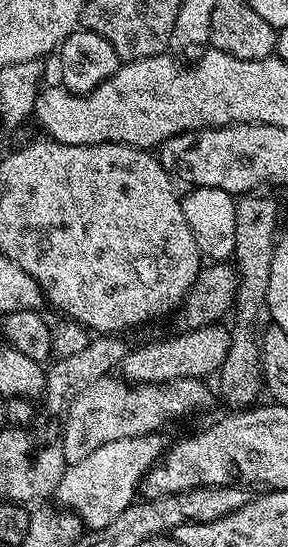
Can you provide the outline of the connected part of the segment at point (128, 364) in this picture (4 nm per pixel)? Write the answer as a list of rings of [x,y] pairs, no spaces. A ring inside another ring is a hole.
[[[204,326],[201,329],[179,332],[163,340],[155,340],[144,347],[130,349],[121,361],[120,375],[134,384],[139,382],[170,382],[173,379],[204,379],[218,373],[227,356],[226,341],[215,340],[216,327]]]

